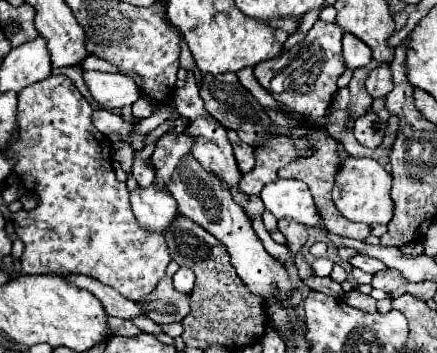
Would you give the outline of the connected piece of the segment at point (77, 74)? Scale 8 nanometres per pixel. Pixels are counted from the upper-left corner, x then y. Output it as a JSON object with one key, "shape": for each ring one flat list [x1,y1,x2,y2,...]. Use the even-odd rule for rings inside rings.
{"shape":[[81,66,53,68,52,74,54,74,54,75,63,74,63,75,67,76,68,78,70,78,74,82,74,84,78,88,78,90,80,90,81,94,86,98,86,100,88,100,88,102,90,102,90,105,92,106,92,108,94,108,94,110,98,110,98,109,108,110,106,108,102,108,102,106,100,106,100,104,98,104,97,102,94,102,85,82,83,80]]}

